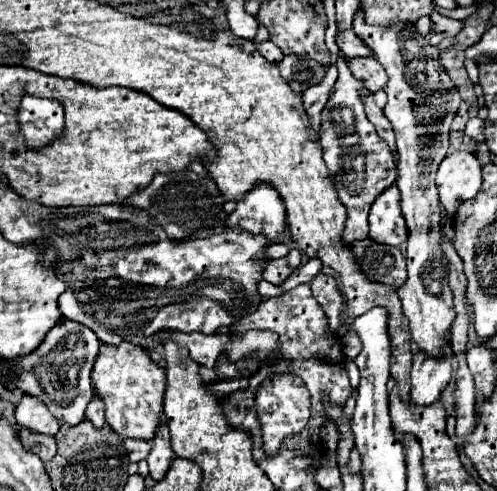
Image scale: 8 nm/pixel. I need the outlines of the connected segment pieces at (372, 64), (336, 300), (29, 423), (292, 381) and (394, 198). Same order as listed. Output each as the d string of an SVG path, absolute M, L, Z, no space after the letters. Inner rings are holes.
M344 56L352 74L364 82L368 90L382 90L386 84L386 72L374 58L348 58Z
M318 274L318 276L312 280L310 288L312 288L314 298L316 298L318 304L322 306L322 310L326 312L328 330L336 332L336 330L342 326L340 314L342 314L342 310L344 310L344 300L340 298L340 292L338 292L338 288L336 288L336 282L334 282L330 276L326 276L326 274Z
M24 394L16 406L16 420L20 426L26 426L40 434L54 436L60 430L60 420L40 402L40 398Z
M274 374L258 390L256 410L262 422L262 438L266 454L276 454L284 438L301 432L310 418L310 394L300 376Z
M396 186L384 190L372 204L370 238L388 246L400 246L406 240L406 222L400 212L400 194Z

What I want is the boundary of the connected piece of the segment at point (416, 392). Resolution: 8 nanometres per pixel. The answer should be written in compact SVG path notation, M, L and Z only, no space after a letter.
M448 348L448 358L436 362L428 354L418 352L412 360L412 402L414 404L432 404L440 398L442 390L452 378L452 350Z

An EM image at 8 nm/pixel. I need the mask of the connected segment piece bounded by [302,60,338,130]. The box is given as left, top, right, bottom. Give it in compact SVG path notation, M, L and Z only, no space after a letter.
M330 60L330 68L328 68L326 78L324 78L318 86L312 86L312 88L308 88L308 90L302 94L306 112L308 112L310 120L312 120L314 130L320 128L320 122L322 122L320 114L322 114L322 108L326 106L326 100L328 100L328 96L330 96L330 90L332 90L332 86L334 86L336 78L338 78L338 68L336 68L336 66L332 64L332 60Z

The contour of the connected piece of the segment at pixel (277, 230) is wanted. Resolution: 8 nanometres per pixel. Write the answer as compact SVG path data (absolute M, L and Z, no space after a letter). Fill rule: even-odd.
M256 186L236 204L238 208L228 216L228 224L232 222L232 226L240 226L252 236L266 236L271 244L280 242L286 228L286 210L272 186Z

